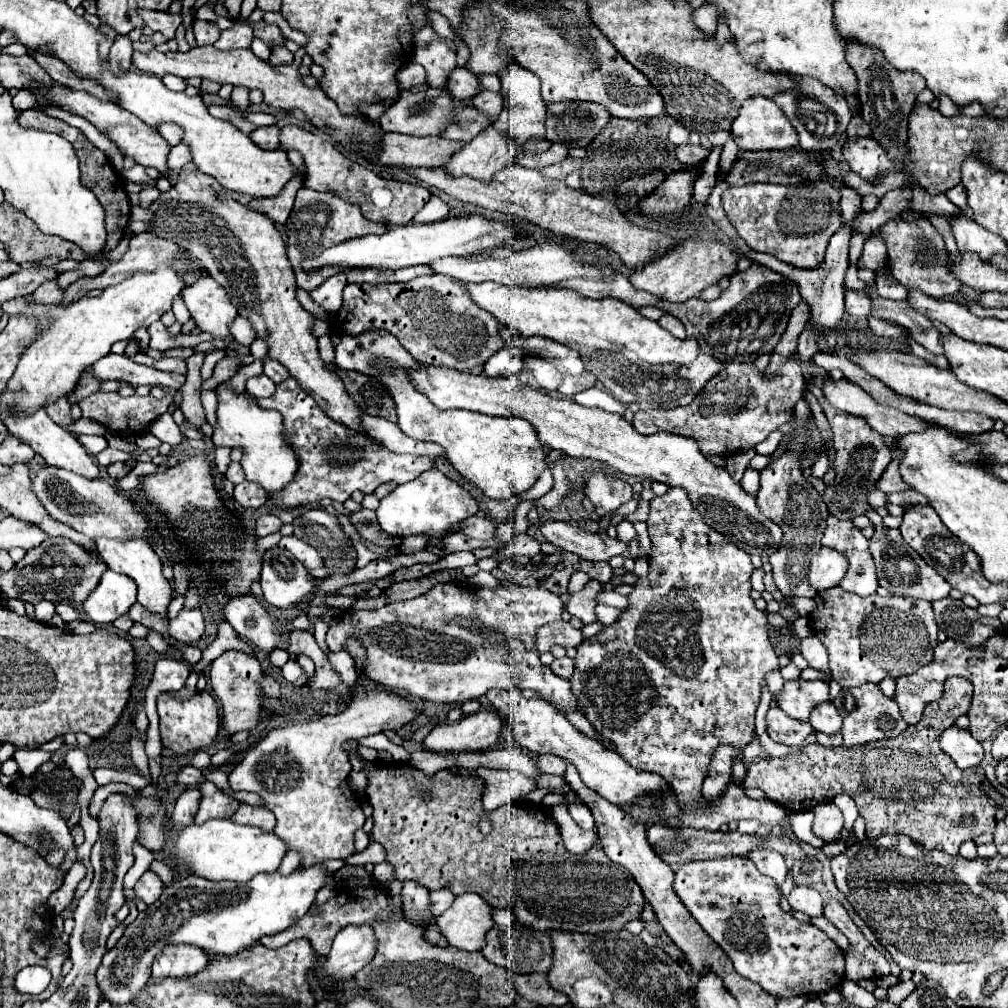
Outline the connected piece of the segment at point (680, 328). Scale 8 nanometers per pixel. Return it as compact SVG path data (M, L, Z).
M665 314L665 316L659 320L659 326L665 328L667 332L671 332L671 334L673 334L675 338L679 338L679 340L687 338L687 334L685 334L685 326L681 324L681 320L677 320L677 318L671 316L671 314Z

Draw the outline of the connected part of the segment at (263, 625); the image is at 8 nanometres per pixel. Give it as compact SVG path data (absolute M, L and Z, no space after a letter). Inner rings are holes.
M253 594L229 596L223 606L223 612L235 632L245 636L253 648L259 648L269 654L271 650L285 646L285 636L275 630L275 624L269 618L267 610L257 602Z

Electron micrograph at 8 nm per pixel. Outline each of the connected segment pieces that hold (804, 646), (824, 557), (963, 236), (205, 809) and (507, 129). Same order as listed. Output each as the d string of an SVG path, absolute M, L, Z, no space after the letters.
M813 634L801 640L801 654L805 656L805 660L809 662L811 668L827 670L827 650L819 642L819 638L815 638Z
M823 546L817 554L813 554L809 566L809 582L817 590L837 586L845 574L847 574L847 558L835 548Z
M969 212L959 214L959 218L949 218L949 224L961 252L975 252L983 260L989 260L993 254L1007 252L1007 244L1003 242L1003 238L975 224Z
M209 784L201 786L201 794L203 794L203 798L199 804L199 812L195 816L195 824L203 824L211 818L229 818L241 806L239 800L227 796L215 784L213 786L209 786Z
M511 62L505 72L503 72L503 86L505 86L505 108L503 112L499 114L499 118L493 122L493 126L501 132L501 134L517 134L515 136L515 144L511 148L511 156L515 156L517 152L525 152L523 144L537 136L537 134L543 134L545 130L545 116L547 116L547 106L541 98L541 92L539 92L539 78L533 74L533 72L527 72L525 68L521 68L517 62Z

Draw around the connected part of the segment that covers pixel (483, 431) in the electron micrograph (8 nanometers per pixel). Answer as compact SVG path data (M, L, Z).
M367 330L357 336L345 336L335 348L335 364L345 370L369 374L385 384L397 406L399 428L411 438L443 446L453 468L479 486L487 498L507 500L511 496L519 496L527 492L545 470L547 454L535 428L527 420L485 416L467 410L437 410L427 396L413 388L407 376L407 366L415 368L417 362L387 330Z

